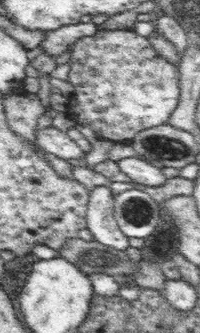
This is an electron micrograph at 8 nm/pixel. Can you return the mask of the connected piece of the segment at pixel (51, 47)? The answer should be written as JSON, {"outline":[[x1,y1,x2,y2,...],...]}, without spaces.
{"outline":[[81,21,78,24,67,24,56,30,48,31,45,33,45,40,41,42,43,52,57,57,78,39,92,36,96,34,96,31,98,31,98,25]]}

